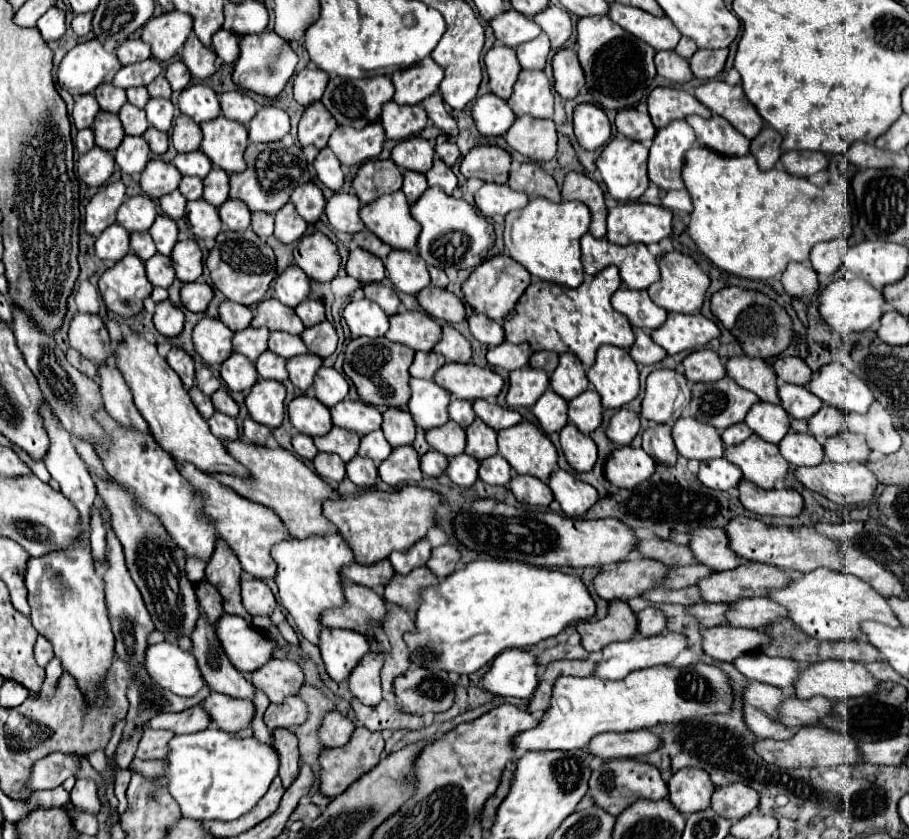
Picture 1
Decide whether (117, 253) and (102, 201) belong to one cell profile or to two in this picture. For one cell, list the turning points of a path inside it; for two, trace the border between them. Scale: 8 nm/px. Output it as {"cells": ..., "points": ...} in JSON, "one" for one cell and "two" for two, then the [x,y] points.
{"cells":"two","points":[[96,237],[99,237],[101,235],[101,232],[104,232],[109,226],[112,226],[114,223],[116,223]]}

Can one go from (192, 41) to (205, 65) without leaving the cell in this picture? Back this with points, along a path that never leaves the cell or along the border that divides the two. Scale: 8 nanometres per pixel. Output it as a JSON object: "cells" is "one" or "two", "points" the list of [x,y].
{"cells":"one","points":[[197,69]]}

